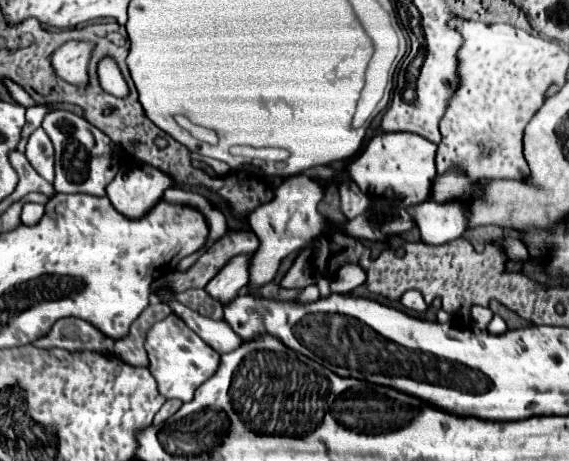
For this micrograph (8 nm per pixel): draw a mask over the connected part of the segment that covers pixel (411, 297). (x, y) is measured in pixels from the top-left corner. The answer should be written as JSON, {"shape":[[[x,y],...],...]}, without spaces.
{"shape":[[[416,290],[404,292],[402,298],[400,298],[400,302],[402,302],[408,310],[414,310],[414,312],[426,312],[426,308],[428,308],[426,302],[424,302],[424,298],[422,298],[422,294],[416,292]]]}

